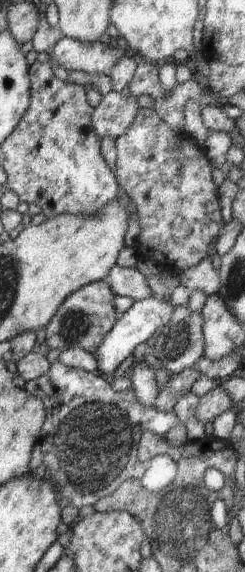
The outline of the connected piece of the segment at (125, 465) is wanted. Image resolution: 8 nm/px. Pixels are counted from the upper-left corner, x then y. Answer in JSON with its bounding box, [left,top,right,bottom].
[26,362,180,509]

